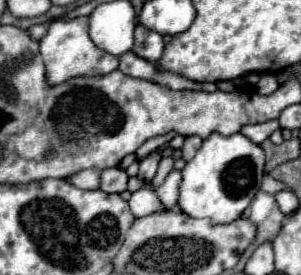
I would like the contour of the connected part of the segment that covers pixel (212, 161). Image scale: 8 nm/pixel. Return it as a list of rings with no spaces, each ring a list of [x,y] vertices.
[[[210,133],[182,169],[178,209],[194,219],[210,219],[212,225],[236,221],[256,197],[264,177],[264,151],[242,133],[224,137]]]

